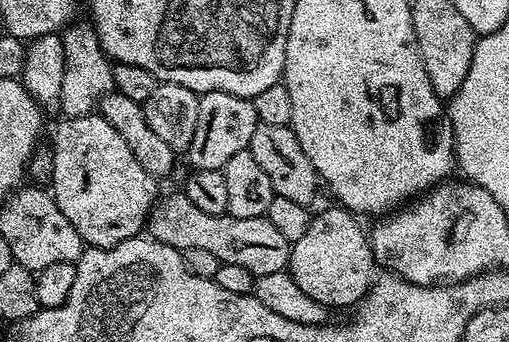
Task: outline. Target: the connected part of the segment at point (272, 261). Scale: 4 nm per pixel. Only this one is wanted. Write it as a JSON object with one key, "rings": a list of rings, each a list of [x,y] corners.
{"rings":[[[178,190],[171,196],[165,196],[163,195],[150,211],[148,232],[153,239],[179,250],[209,250],[218,259],[219,264],[244,266],[244,270],[248,270],[255,278],[264,274],[276,274],[289,265],[292,245],[265,216],[236,218],[229,214],[207,214],[186,197],[185,191]]]}

